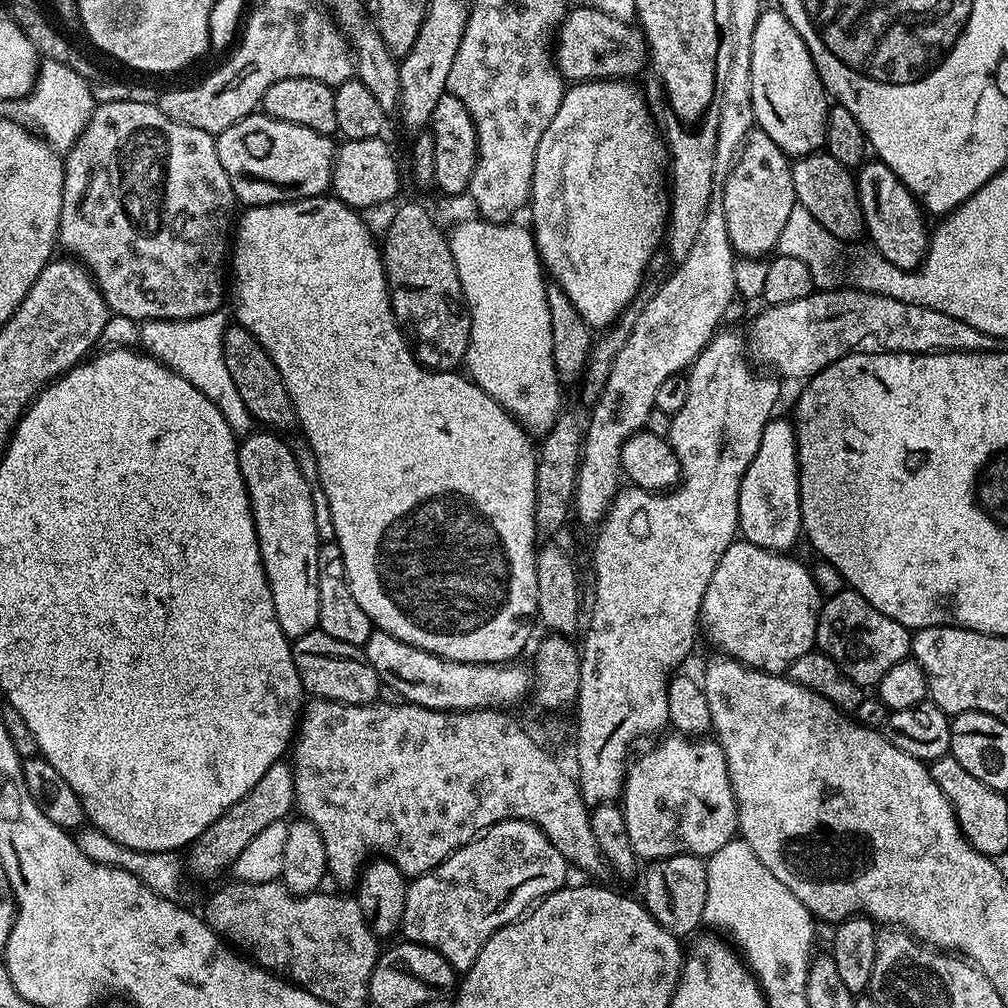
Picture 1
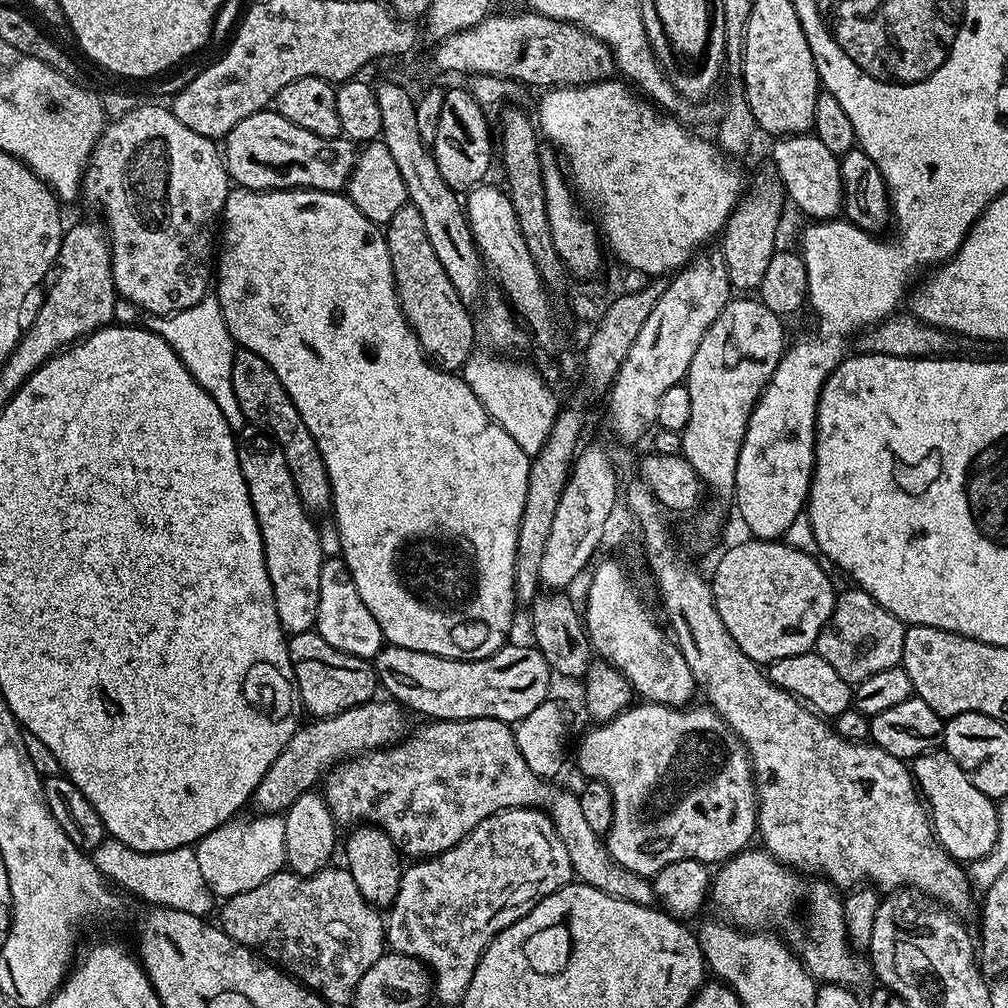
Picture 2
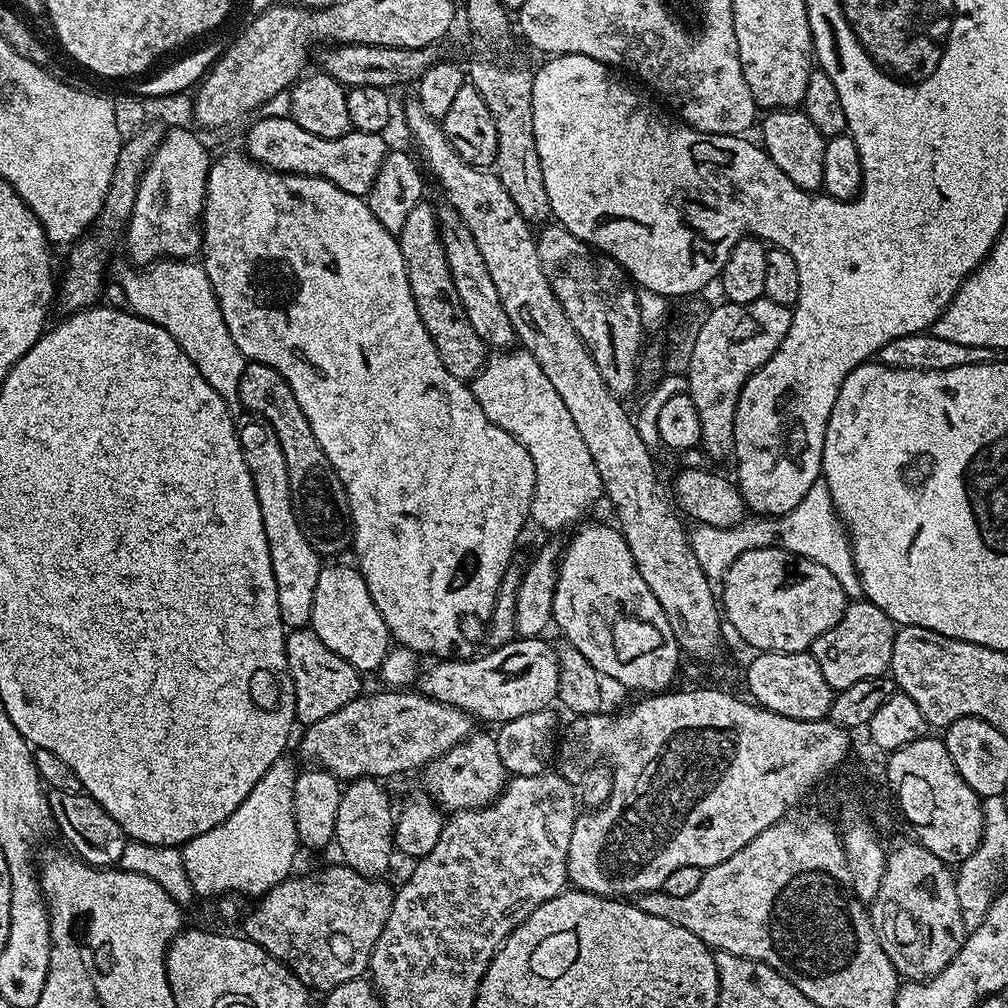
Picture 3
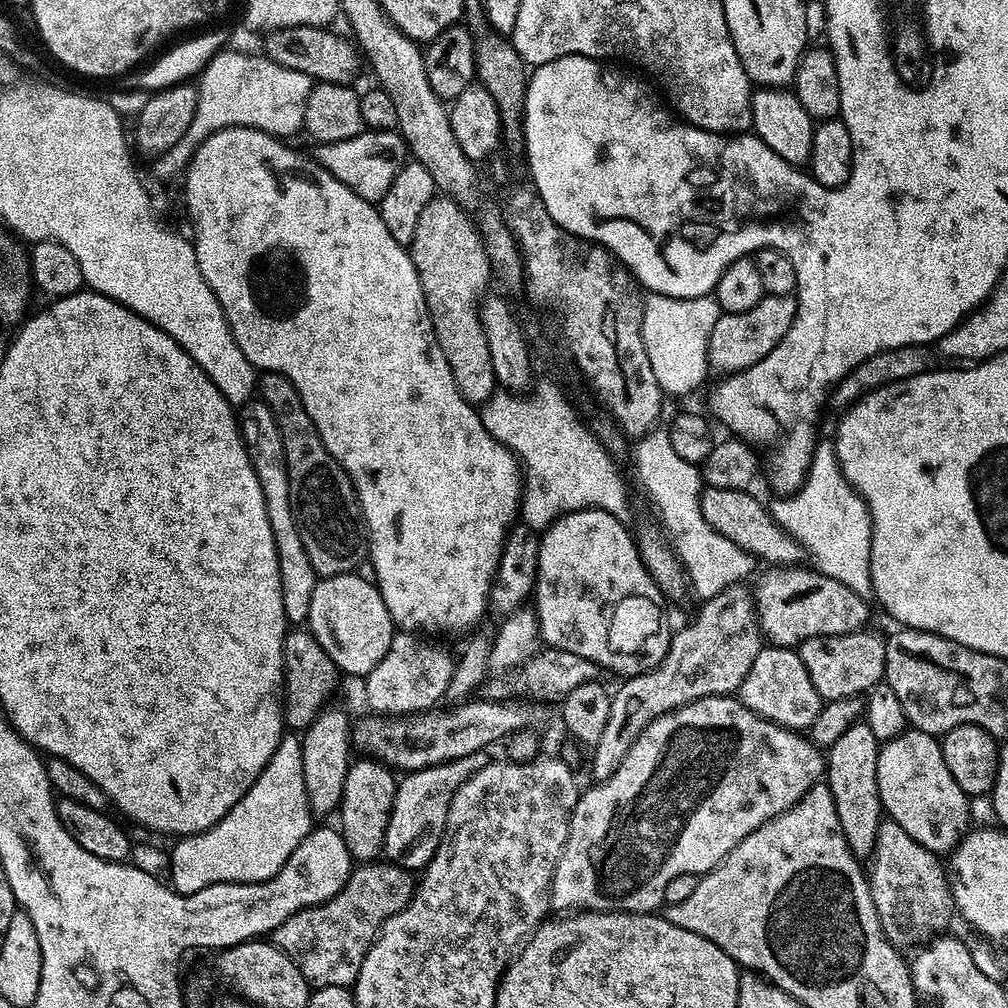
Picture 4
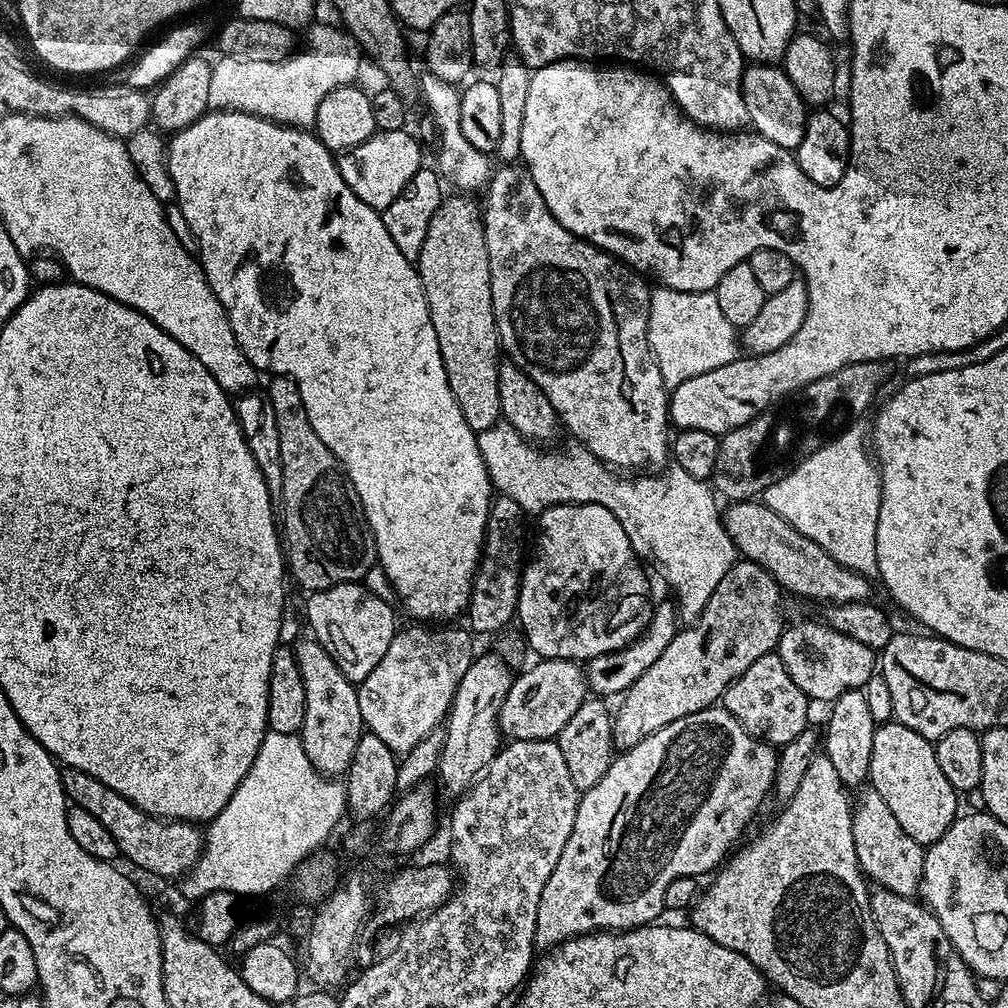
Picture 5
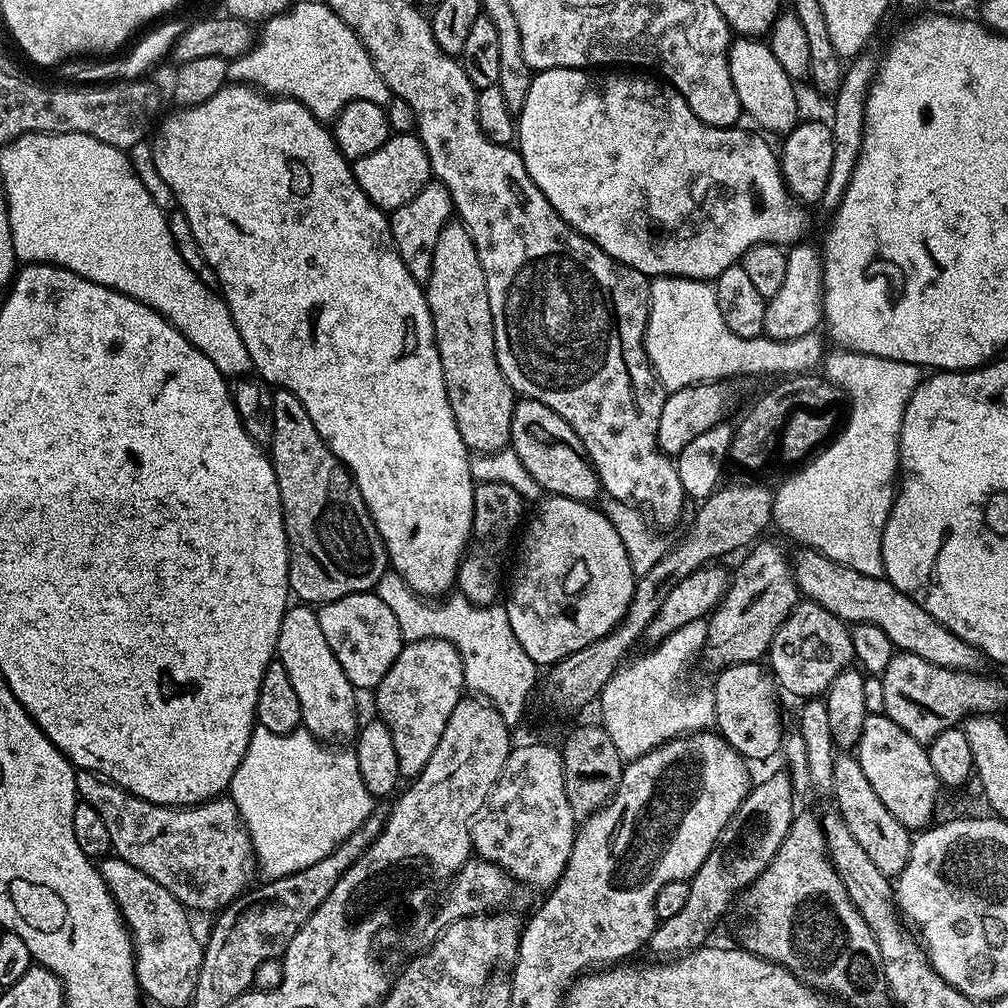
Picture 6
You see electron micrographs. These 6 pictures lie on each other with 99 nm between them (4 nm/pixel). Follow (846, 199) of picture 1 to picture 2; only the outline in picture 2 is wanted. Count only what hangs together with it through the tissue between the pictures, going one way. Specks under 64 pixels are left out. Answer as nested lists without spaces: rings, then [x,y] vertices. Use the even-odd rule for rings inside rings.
[[[801,134],[799,136],[781,136],[775,141],[776,145],[772,148],[772,160],[776,163],[774,169],[775,175],[781,184],[789,201],[792,200],[805,212],[806,215],[812,216],[813,221],[834,220],[841,215],[844,207],[844,191],[842,190],[842,174],[840,173],[839,159],[818,142],[815,134]]]

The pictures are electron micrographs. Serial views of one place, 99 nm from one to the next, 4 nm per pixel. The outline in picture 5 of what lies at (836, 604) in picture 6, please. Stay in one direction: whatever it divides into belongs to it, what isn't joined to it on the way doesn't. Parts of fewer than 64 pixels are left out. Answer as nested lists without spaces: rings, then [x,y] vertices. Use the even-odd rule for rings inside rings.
[[[756,498],[738,500],[729,503],[729,508],[722,512],[722,523],[731,547],[745,560],[753,560],[775,578],[785,593],[794,592],[808,600],[825,600],[825,605],[865,602],[872,592],[873,581],[842,566],[818,542],[798,534],[786,518],[774,514],[767,503]]]

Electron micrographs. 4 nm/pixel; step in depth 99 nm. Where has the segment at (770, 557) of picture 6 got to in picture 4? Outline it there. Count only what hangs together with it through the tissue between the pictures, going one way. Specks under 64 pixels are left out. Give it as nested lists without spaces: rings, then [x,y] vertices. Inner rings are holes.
[[[737,582],[734,586],[726,586],[726,590],[714,594],[714,598],[703,601],[699,605],[700,613],[685,628],[677,627],[673,631],[666,658],[662,658],[660,665],[649,672],[627,677],[621,683],[624,685],[617,692],[611,693],[610,718],[606,718],[606,727],[591,749],[593,781],[599,782],[612,777],[614,770],[622,766],[622,758],[630,754],[630,746],[634,746],[634,742],[642,734],[642,730],[650,726],[650,722],[673,712],[675,708],[681,708],[707,696],[730,696],[739,693],[742,682],[746,674],[750,674],[750,666],[754,666],[754,658],[758,658],[762,647],[760,623],[756,620],[754,592],[746,585],[747,583]]]

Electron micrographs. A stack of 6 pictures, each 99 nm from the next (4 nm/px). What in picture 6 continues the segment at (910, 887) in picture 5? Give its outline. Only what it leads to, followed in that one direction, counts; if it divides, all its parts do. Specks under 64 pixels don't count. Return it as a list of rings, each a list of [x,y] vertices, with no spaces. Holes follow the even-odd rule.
[[[837,754],[834,758],[834,774],[830,785],[832,796],[836,799],[835,811],[840,813],[841,818],[850,826],[850,834],[858,841],[858,846],[866,850],[870,857],[870,862],[878,866],[878,870],[883,876],[895,878],[906,866],[910,858],[912,849],[913,833],[890,810],[886,810],[886,805],[882,803],[882,798],[874,794],[874,786],[870,786],[870,781],[866,774],[862,774],[862,766],[857,762],[855,755]]]

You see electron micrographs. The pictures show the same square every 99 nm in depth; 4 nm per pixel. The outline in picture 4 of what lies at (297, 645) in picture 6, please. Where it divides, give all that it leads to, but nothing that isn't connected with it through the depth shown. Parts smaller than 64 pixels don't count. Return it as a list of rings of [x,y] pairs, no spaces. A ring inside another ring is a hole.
[[[333,706],[325,707],[316,717],[310,727],[303,729],[302,743],[302,772],[306,785],[308,805],[315,817],[335,813],[340,806],[342,786],[346,786],[346,774],[352,758],[351,719],[347,714]]]

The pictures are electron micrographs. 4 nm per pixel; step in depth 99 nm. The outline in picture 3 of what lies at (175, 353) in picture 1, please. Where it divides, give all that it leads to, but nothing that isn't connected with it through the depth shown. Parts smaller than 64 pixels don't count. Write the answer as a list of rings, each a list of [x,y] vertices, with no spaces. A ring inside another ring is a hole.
[[[165,258],[147,265],[143,270],[132,271],[136,272],[128,272],[120,280],[120,288],[128,299],[130,311],[143,320],[162,326],[162,330],[166,330],[166,334],[178,342],[190,362],[198,366],[202,378],[214,386],[223,400],[239,401],[238,382],[242,378],[246,357],[238,346],[234,346],[234,338],[230,338],[230,330],[222,318],[218,298],[210,286],[203,263],[188,258]]]

